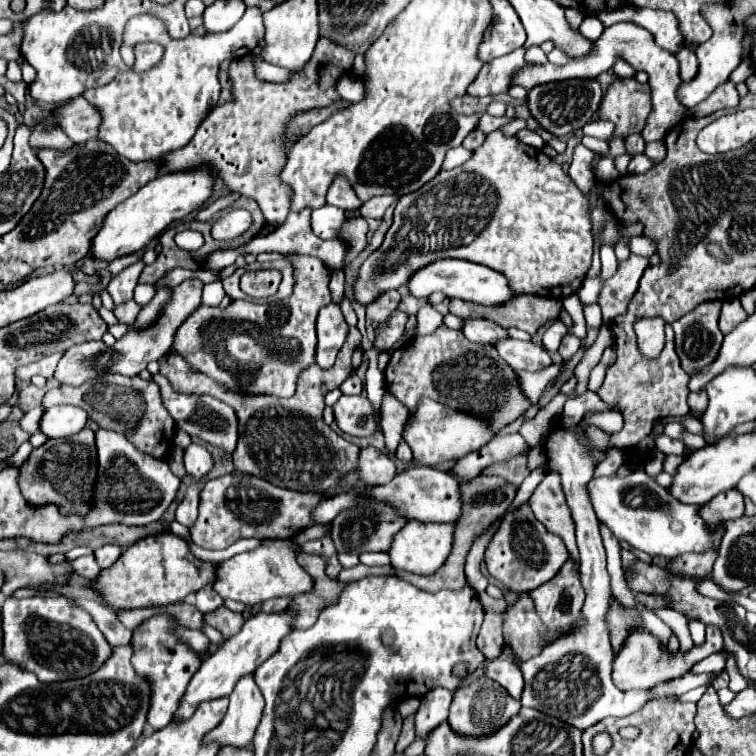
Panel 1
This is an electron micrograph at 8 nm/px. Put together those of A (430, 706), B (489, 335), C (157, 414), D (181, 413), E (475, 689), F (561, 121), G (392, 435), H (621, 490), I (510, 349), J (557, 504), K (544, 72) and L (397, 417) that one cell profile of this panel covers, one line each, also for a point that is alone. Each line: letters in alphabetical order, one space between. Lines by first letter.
A
B
C
D
E
F
G L
H
I
J
K

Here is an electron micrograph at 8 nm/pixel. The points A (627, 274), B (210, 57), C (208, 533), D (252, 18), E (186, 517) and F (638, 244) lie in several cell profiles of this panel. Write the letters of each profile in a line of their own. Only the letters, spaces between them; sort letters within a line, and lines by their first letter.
A
B D
C
E
F

